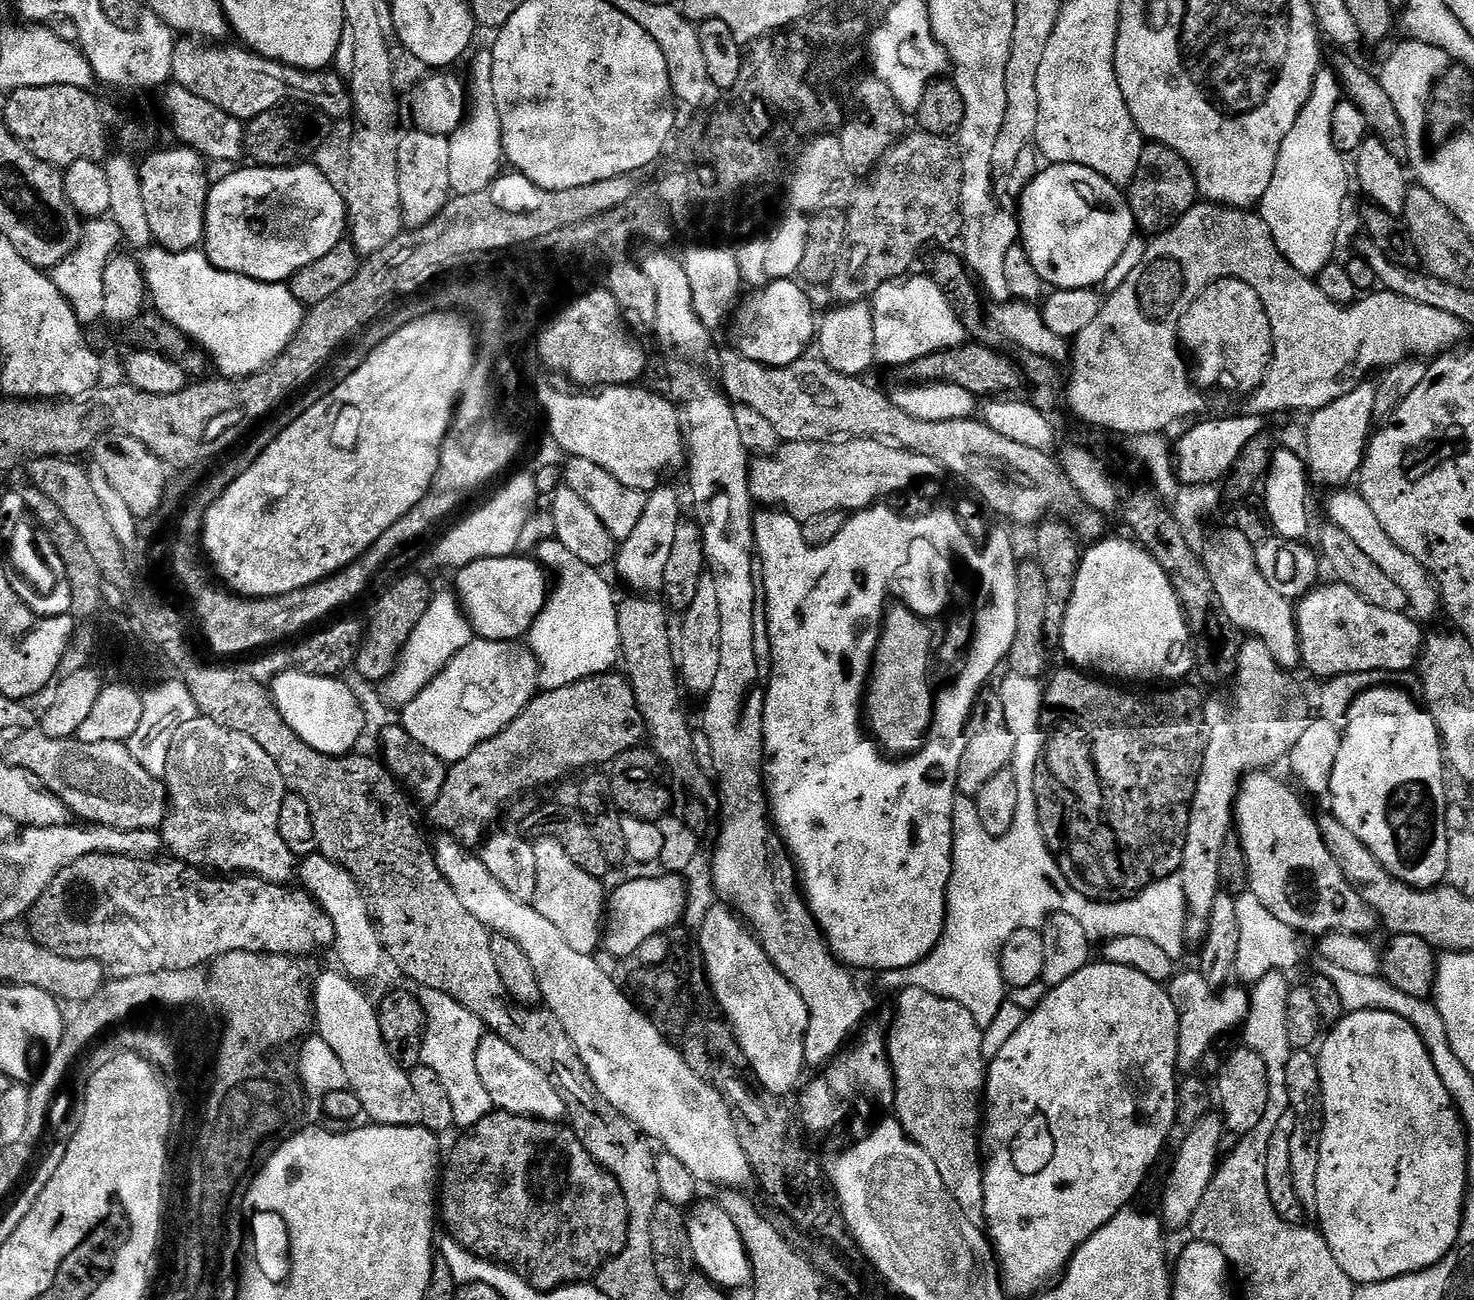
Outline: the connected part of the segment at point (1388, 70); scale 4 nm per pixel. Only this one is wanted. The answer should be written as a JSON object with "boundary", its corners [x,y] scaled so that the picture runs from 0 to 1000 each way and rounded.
{"boundary":[[[953,30],[953,34],[950,34],[942,43],[942,47],[939,49],[939,53],[935,55],[936,65],[940,69],[941,75],[946,80],[946,85],[948,86],[948,91],[951,95],[951,100],[956,108],[967,107],[969,98],[969,79],[972,78],[972,69],[974,66],[975,62],[980,58],[980,55],[983,52],[984,47],[981,38],[976,38],[976,35],[967,35],[965,32],[959,32]]]}

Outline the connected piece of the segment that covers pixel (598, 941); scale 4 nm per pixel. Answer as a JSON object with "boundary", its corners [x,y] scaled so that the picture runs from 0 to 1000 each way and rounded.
{"boundary":[[[377,645],[364,646],[362,654],[363,668],[365,669],[360,695],[384,722],[384,728],[392,731],[392,734],[402,735],[408,726],[408,712],[411,707],[411,683],[406,676],[393,668],[381,654]]]}

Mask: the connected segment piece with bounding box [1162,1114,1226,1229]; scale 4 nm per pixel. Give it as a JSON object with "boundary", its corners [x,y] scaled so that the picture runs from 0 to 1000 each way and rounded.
{"boundary":[[[820,857],[815,860],[815,863],[813,863],[813,866],[810,866],[810,869],[807,869],[805,878],[797,884],[798,893],[794,893],[794,895],[788,927],[788,938],[793,945],[805,945],[808,942],[810,931],[813,931],[821,909],[825,905],[825,900],[829,892],[828,879],[830,877],[832,877],[830,858]]]}

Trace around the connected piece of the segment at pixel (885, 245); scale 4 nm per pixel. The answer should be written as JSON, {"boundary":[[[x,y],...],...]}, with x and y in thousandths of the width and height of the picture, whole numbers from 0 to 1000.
{"boundary":[[[623,100],[617,101],[615,103],[611,105],[610,108],[606,111],[602,119],[597,123],[592,132],[590,135],[590,138],[586,139],[581,144],[578,150],[577,157],[574,160],[574,165],[575,165],[575,170],[573,172],[573,182],[575,184],[575,195],[571,197],[571,203],[573,200],[573,209],[578,215],[565,215],[563,218],[564,222],[564,228],[571,235],[573,234],[583,234],[588,232],[592,225],[596,223],[596,220],[598,220],[602,215],[609,215],[615,213],[619,208],[619,202],[624,197],[624,193],[626,192],[629,188],[640,188],[638,189],[643,189],[645,185],[647,186],[651,185],[651,178],[654,175],[654,168],[651,164],[651,156],[653,155],[653,128],[651,127],[651,122],[649,115],[647,113],[647,108],[642,105],[634,105],[630,102],[625,102]]]}

